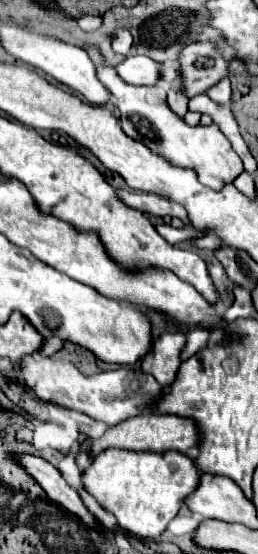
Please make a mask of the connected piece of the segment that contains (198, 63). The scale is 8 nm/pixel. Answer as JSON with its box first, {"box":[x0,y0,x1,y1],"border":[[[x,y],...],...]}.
{"box":[179,43,229,99],"border":[[[191,43],[183,47],[179,65],[183,93],[191,99],[213,87],[227,73],[229,63],[211,43]]]}

